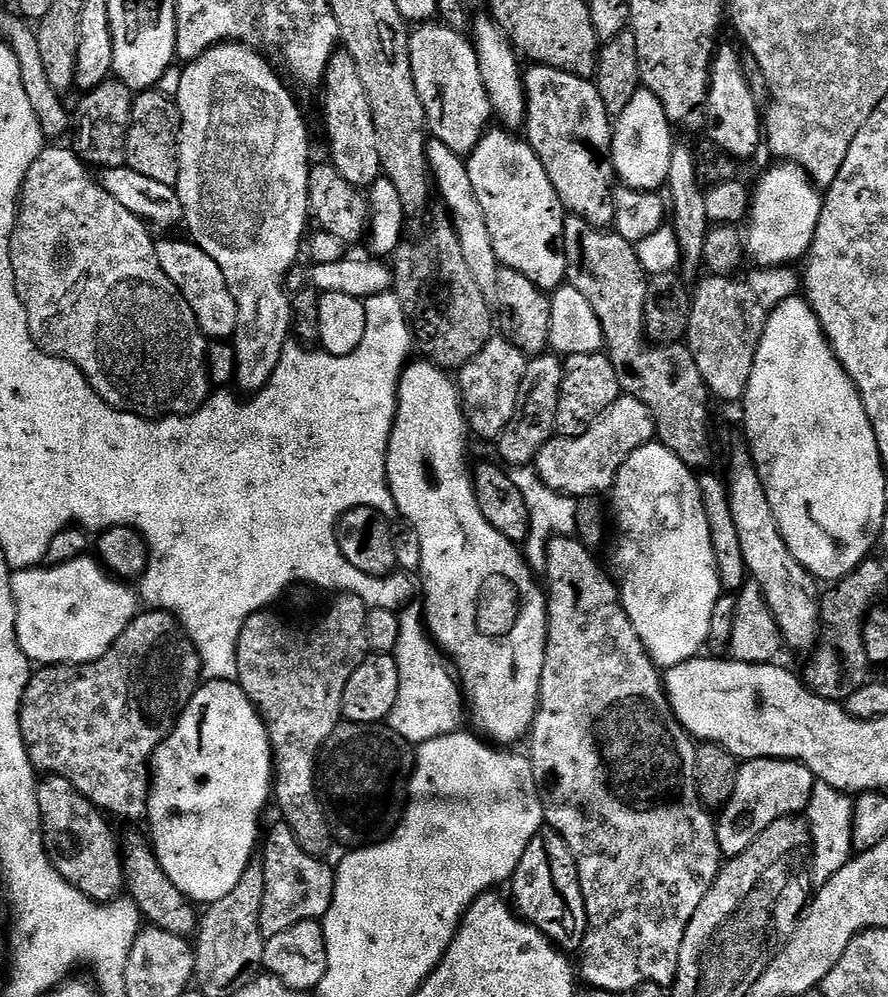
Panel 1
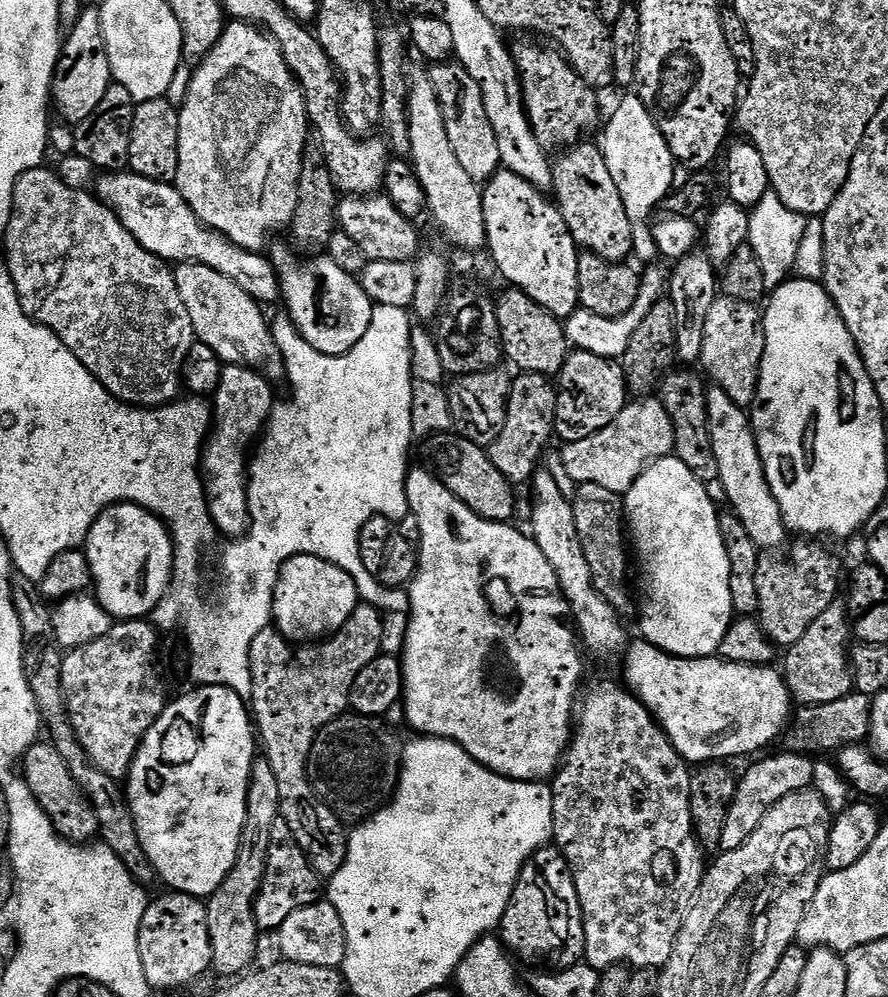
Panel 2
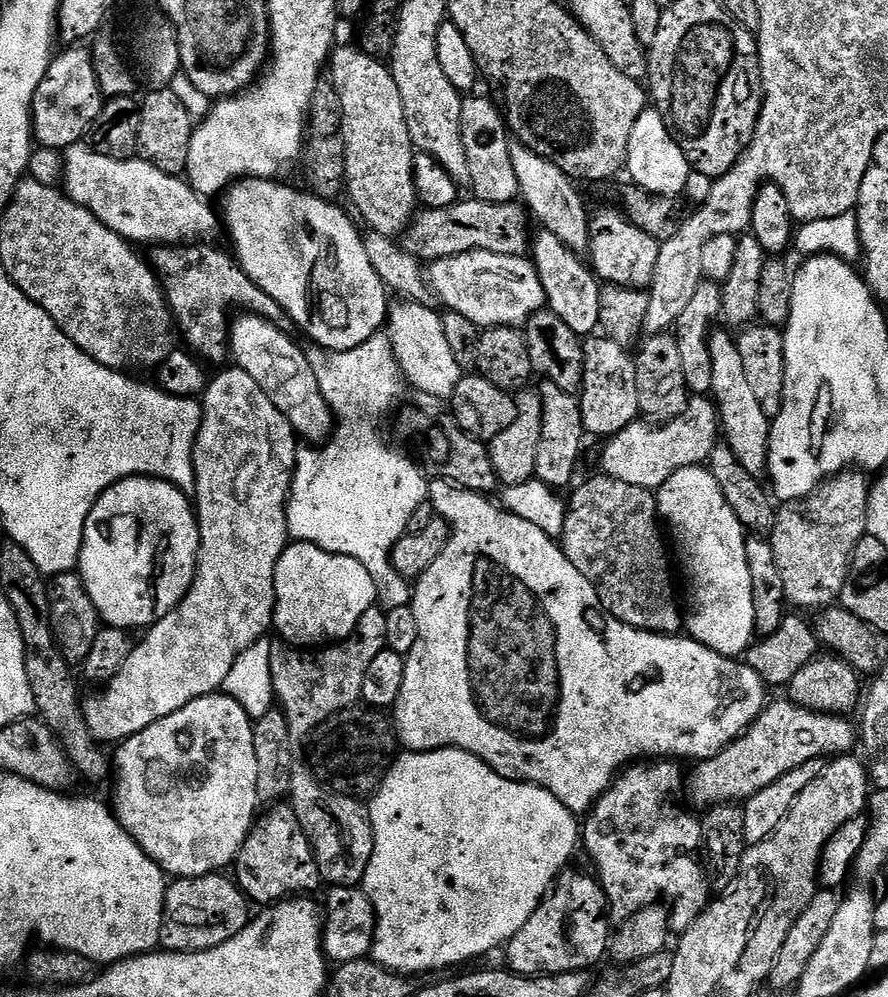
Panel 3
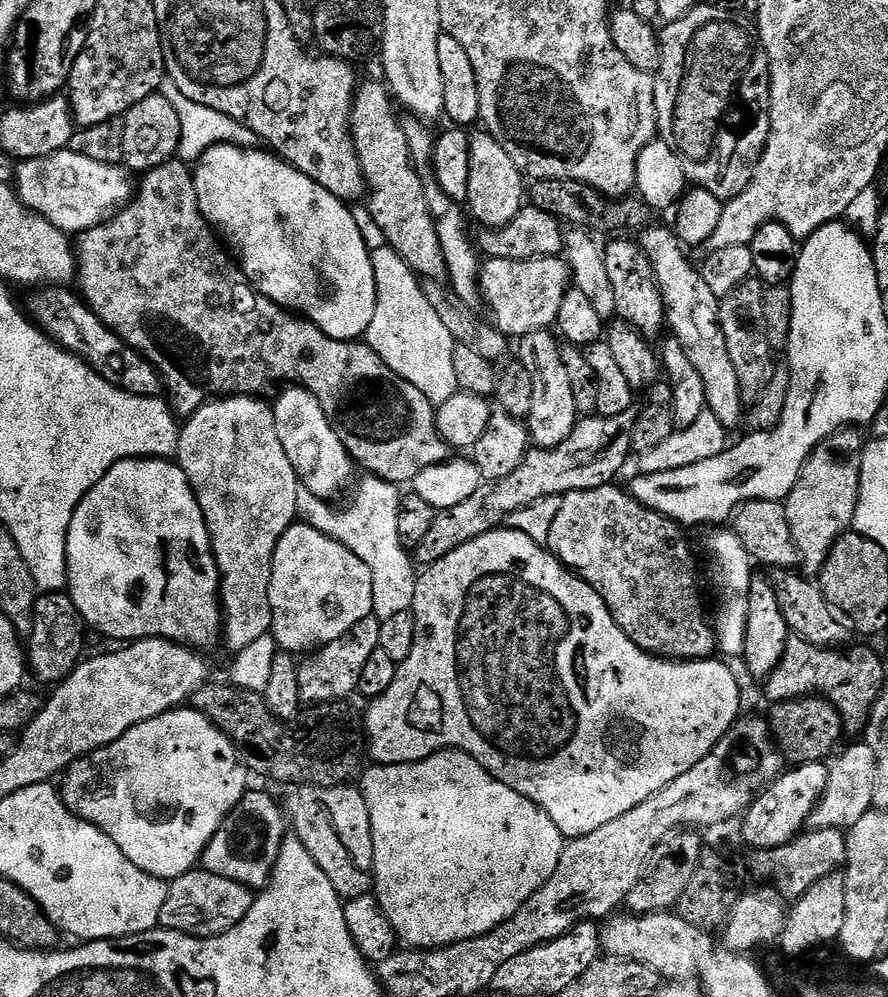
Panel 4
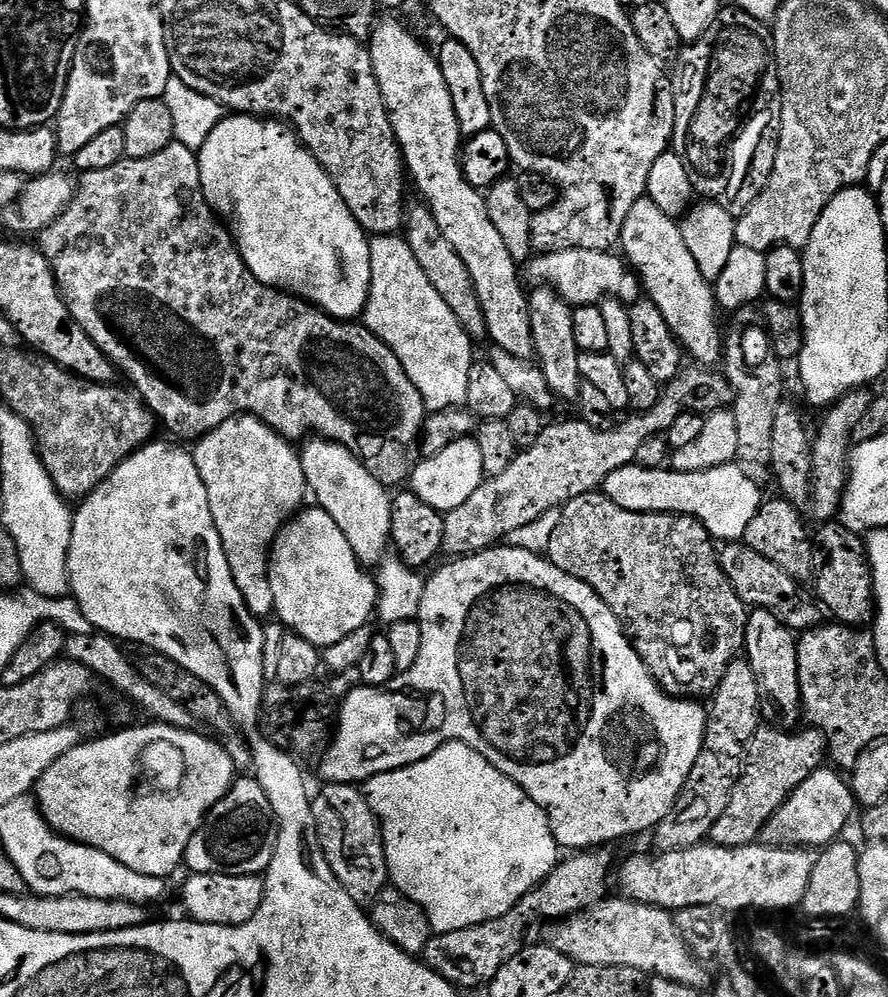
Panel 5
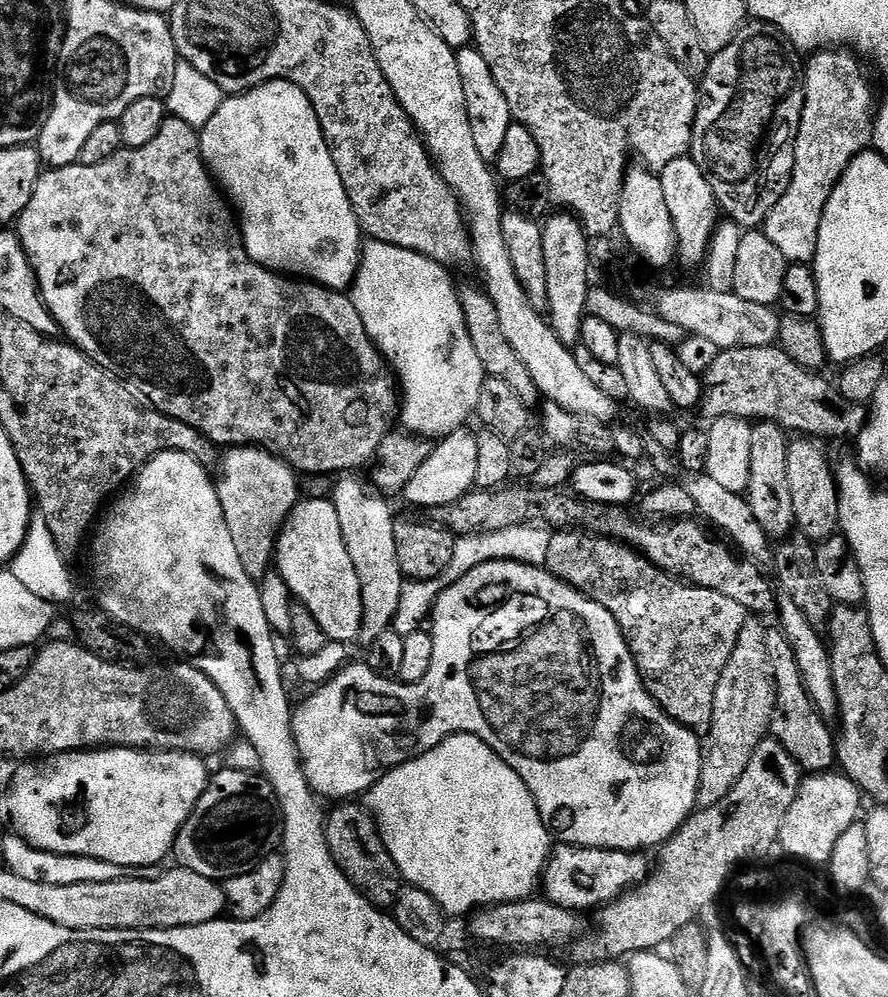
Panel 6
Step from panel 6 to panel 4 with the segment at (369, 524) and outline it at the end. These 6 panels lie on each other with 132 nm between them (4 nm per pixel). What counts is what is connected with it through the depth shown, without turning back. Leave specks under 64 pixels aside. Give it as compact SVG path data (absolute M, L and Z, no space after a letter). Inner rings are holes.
M288 386L283 391L276 404L271 405L282 450L286 450L286 458L290 458L290 466L294 466L294 474L303 488L320 500L331 501L332 496L338 495L348 483L353 483L354 461L348 455L346 446L342 446L342 438L338 438L334 426L322 410L322 402L318 402L313 392L299 386Z

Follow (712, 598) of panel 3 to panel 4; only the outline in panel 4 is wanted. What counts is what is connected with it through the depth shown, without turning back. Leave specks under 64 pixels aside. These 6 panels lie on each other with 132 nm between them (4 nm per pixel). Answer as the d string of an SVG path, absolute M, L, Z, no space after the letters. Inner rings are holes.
M712 530L708 536L708 556L712 559L712 580L720 591L720 609L714 616L719 651L728 656L743 657L746 646L746 610L750 606L750 586L754 575L752 555L731 530Z

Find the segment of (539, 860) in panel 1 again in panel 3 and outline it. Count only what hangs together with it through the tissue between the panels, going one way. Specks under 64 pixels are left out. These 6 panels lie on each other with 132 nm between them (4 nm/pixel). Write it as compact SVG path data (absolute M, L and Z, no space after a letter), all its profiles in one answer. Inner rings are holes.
M568 870L563 873L553 883L547 896L541 900L538 907L534 910L534 914L526 922L526 926L522 926L522 930L518 930L518 934L514 934L514 938L508 941L506 951L508 951L508 964L507 967L515 972L518 976L553 976L554 974L562 974L563 972L582 972L591 969L591 964L596 964L600 959L605 959L608 950L609 937L604 936L604 916L606 920L606 901L604 893L600 891L597 881L591 875L579 876L578 873Z

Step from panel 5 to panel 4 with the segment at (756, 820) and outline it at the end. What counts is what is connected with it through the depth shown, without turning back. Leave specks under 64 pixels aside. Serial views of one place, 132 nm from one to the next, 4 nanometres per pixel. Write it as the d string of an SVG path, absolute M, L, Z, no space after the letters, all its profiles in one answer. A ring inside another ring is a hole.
M801 696L799 700L784 700L781 704L772 704L770 710L772 713L767 713L766 716L768 725L772 728L777 748L789 765L827 761L837 751L836 743L840 736L845 735L844 723L838 710L823 696Z

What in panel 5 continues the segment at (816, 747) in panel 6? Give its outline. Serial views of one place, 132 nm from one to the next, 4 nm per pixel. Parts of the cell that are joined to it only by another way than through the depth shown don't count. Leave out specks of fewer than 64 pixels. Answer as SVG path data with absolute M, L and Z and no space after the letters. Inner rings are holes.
M754 608L749 611L743 651L746 653L749 666L754 670L754 678L758 682L760 715L773 728L792 730L802 720L797 639L797 633L792 632L782 622L778 622L778 618L770 614L770 610Z

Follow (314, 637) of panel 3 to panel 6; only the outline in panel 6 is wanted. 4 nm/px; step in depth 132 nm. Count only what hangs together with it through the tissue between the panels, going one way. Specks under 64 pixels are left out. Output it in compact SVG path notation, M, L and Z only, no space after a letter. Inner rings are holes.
M301 499L292 508L284 527L276 541L274 557L278 573L285 580L291 594L301 605L308 607L322 626L329 641L355 641L360 635L362 626L362 590L358 582L358 574L354 570L354 562L350 562L350 554L346 550L346 542L342 538L342 526L339 525L338 510L334 510L331 499L304 500Z

